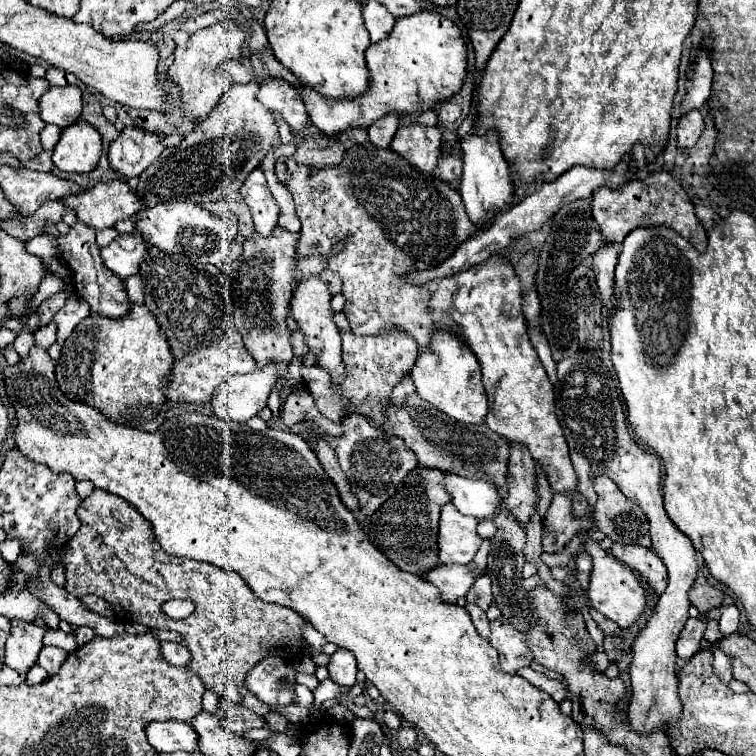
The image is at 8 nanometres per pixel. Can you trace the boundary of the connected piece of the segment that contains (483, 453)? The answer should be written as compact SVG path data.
M417 394L407 398L407 408L397 408L389 404L387 410L387 432L403 438L407 448L411 448L419 464L425 468L437 468L441 472L455 472L465 478L479 478L495 484L499 492L507 492L507 440L489 430L485 424L467 426L439 414L433 406L427 406Z

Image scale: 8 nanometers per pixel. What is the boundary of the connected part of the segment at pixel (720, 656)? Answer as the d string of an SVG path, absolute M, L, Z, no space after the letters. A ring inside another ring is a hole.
M713 648L713 654L715 654L715 662L713 662L713 670L717 670L721 674L721 678L725 682L729 682L733 678L733 672L731 672L731 656L727 656L721 648Z

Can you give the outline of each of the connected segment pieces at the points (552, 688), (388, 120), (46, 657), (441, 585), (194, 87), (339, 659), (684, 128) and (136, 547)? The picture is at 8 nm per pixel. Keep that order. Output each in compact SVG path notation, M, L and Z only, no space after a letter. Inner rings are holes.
M521 668L517 674L523 676L525 680L529 680L535 688L547 692L555 702L563 702L563 700L569 698L567 686L563 682L559 682L559 680L553 680L553 678L545 676L545 674L541 674L541 672L535 672L533 668Z
M395 112L387 114L385 118L379 118L369 126L369 140L375 146L389 146L397 128L399 128L399 116Z
M43 646L41 652L39 652L39 658L37 658L37 664L39 664L41 668L45 668L49 676L55 676L67 656L69 656L69 652L65 652L63 648Z
M455 564L439 566L439 568L423 574L423 578L439 588L443 602L455 604L459 598L463 598L467 594L471 584L475 582L475 578L471 576L469 570L471 570L471 564L469 566L455 566Z
M221 20L209 28L201 28L193 32L187 40L187 44L181 50L173 52L173 64L167 70L167 76L177 82L181 90L181 110L189 120L201 120L205 118L219 98L227 92L227 88L233 84L233 80L223 80L223 76L215 76L219 70L219 64L225 60L243 60L243 44L247 40L247 34L243 32L241 24L235 20Z
M339 648L331 660L329 660L329 678L341 686L353 686L355 684L355 676L357 676L357 662L355 656L349 650Z
M693 110L691 114L685 114L679 120L677 126L677 146L679 148L691 148L699 140L703 132L703 116L699 110Z
M95 488L95 492L81 502L77 516L81 520L81 528L77 534L67 542L63 562L67 566L67 584L65 590L77 598L85 594L95 594L99 598L105 598L109 604L115 606L117 620L123 622L123 616L131 622L139 622L147 628L159 628L159 630L175 630L183 634L183 644L191 652L191 660L187 664L187 670L195 672L207 690L215 692L219 698L229 700L231 704L239 706L243 702L241 688L245 686L245 678L249 670L259 664L263 658L267 658L280 648L280 657L291 660L291 646L297 646L297 640L303 642L303 628L307 626L307 620L297 614L291 608L279 606L279 604L267 604L261 598L253 594L253 590L247 586L247 582L229 570L223 570L219 566L197 562L189 558L177 558L167 554L159 542L153 538L153 526L149 520L145 520L127 500L105 492L101 488ZM171 598L187 598L195 604L195 612L185 620L171 620L161 614L161 604Z

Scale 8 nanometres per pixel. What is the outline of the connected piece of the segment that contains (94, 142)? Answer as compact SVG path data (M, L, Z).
M73 122L61 130L61 138L53 150L53 164L63 172L91 172L101 156L101 134L87 122Z

